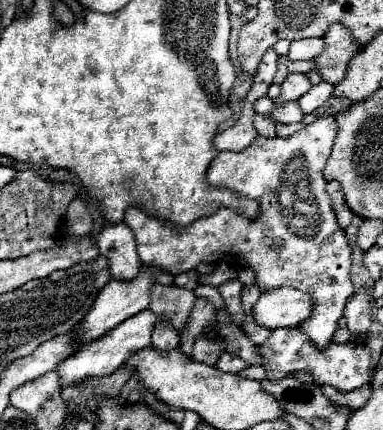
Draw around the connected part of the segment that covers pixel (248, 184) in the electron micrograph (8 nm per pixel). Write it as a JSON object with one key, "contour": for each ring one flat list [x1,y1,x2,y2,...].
{"contour":[[325,116,303,130,295,132,289,138,261,138,241,150,241,152,219,152,219,156,211,162,209,168,209,182,215,186,225,186,241,196,253,198,259,202,259,216,255,220,247,220,245,216,237,214,231,208,219,208,213,216,199,218,193,224,185,228,173,228,171,224,165,224,157,218,147,216,139,208,129,208,125,212,125,224,133,230,135,242,137,242,137,252,143,264,155,266,163,272,169,272,173,276,195,270,199,264,209,262,209,264,219,264,225,262,231,268,253,268,257,274,257,286,261,292,269,292,273,288,281,286,291,286,295,290,307,292,315,300,315,310,309,320,305,320,299,328,311,338,311,342,317,348,325,348,335,330,337,330,337,320,343,316,343,308,353,294,353,282,349,278,349,268,351,268,351,246,345,236,345,232,339,228,329,194,325,192,327,180,323,178,323,168,327,164,327,158,331,154,331,146,337,134,337,122,333,116]]}

